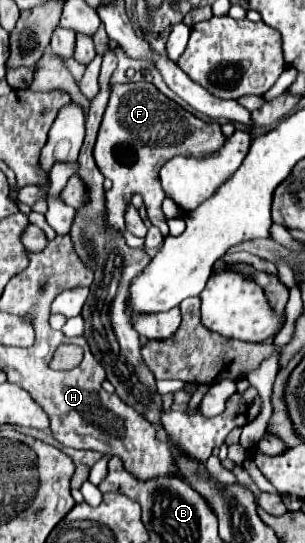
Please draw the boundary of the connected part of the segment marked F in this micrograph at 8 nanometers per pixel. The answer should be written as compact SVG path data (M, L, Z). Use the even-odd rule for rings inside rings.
M148 82L114 84L96 140L96 164L100 172L114 182L112 188L106 192L102 216L106 226L122 232L124 206L126 202L130 202L132 194L140 192L152 226L156 226L162 232L162 236L166 236L168 226L162 214L164 194L158 182L158 170L164 166L166 160L178 154L206 156L208 152L216 152L224 144L224 140L226 138L222 136L220 124L216 120L204 122L196 118L194 114L186 112L176 102L160 94L154 84Z

